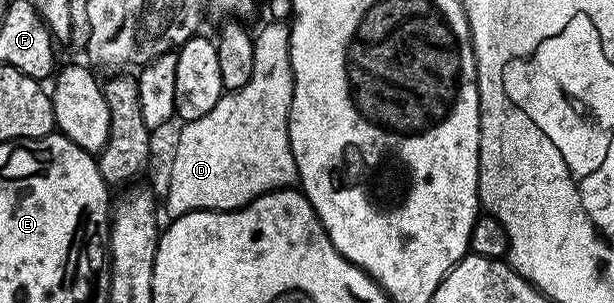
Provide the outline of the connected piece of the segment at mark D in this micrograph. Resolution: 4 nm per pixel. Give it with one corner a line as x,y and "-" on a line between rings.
269,21
266,24
261,32
256,32
253,40
255,69
251,73
251,81
247,81
247,85
243,85
243,89
222,94
221,100
215,105
215,109
211,109
211,113
206,113
205,116
199,117
199,121
191,121
180,128
182,131
177,135
177,148
173,151
173,164
169,167
169,192
165,195
165,203
163,199
163,207
170,211
170,216
186,215
192,211
238,211
240,207
245,207
251,201
258,199
260,195
265,195
269,191
292,188
298,182
295,157
291,153
289,144
289,110
293,100
290,24
285,21

